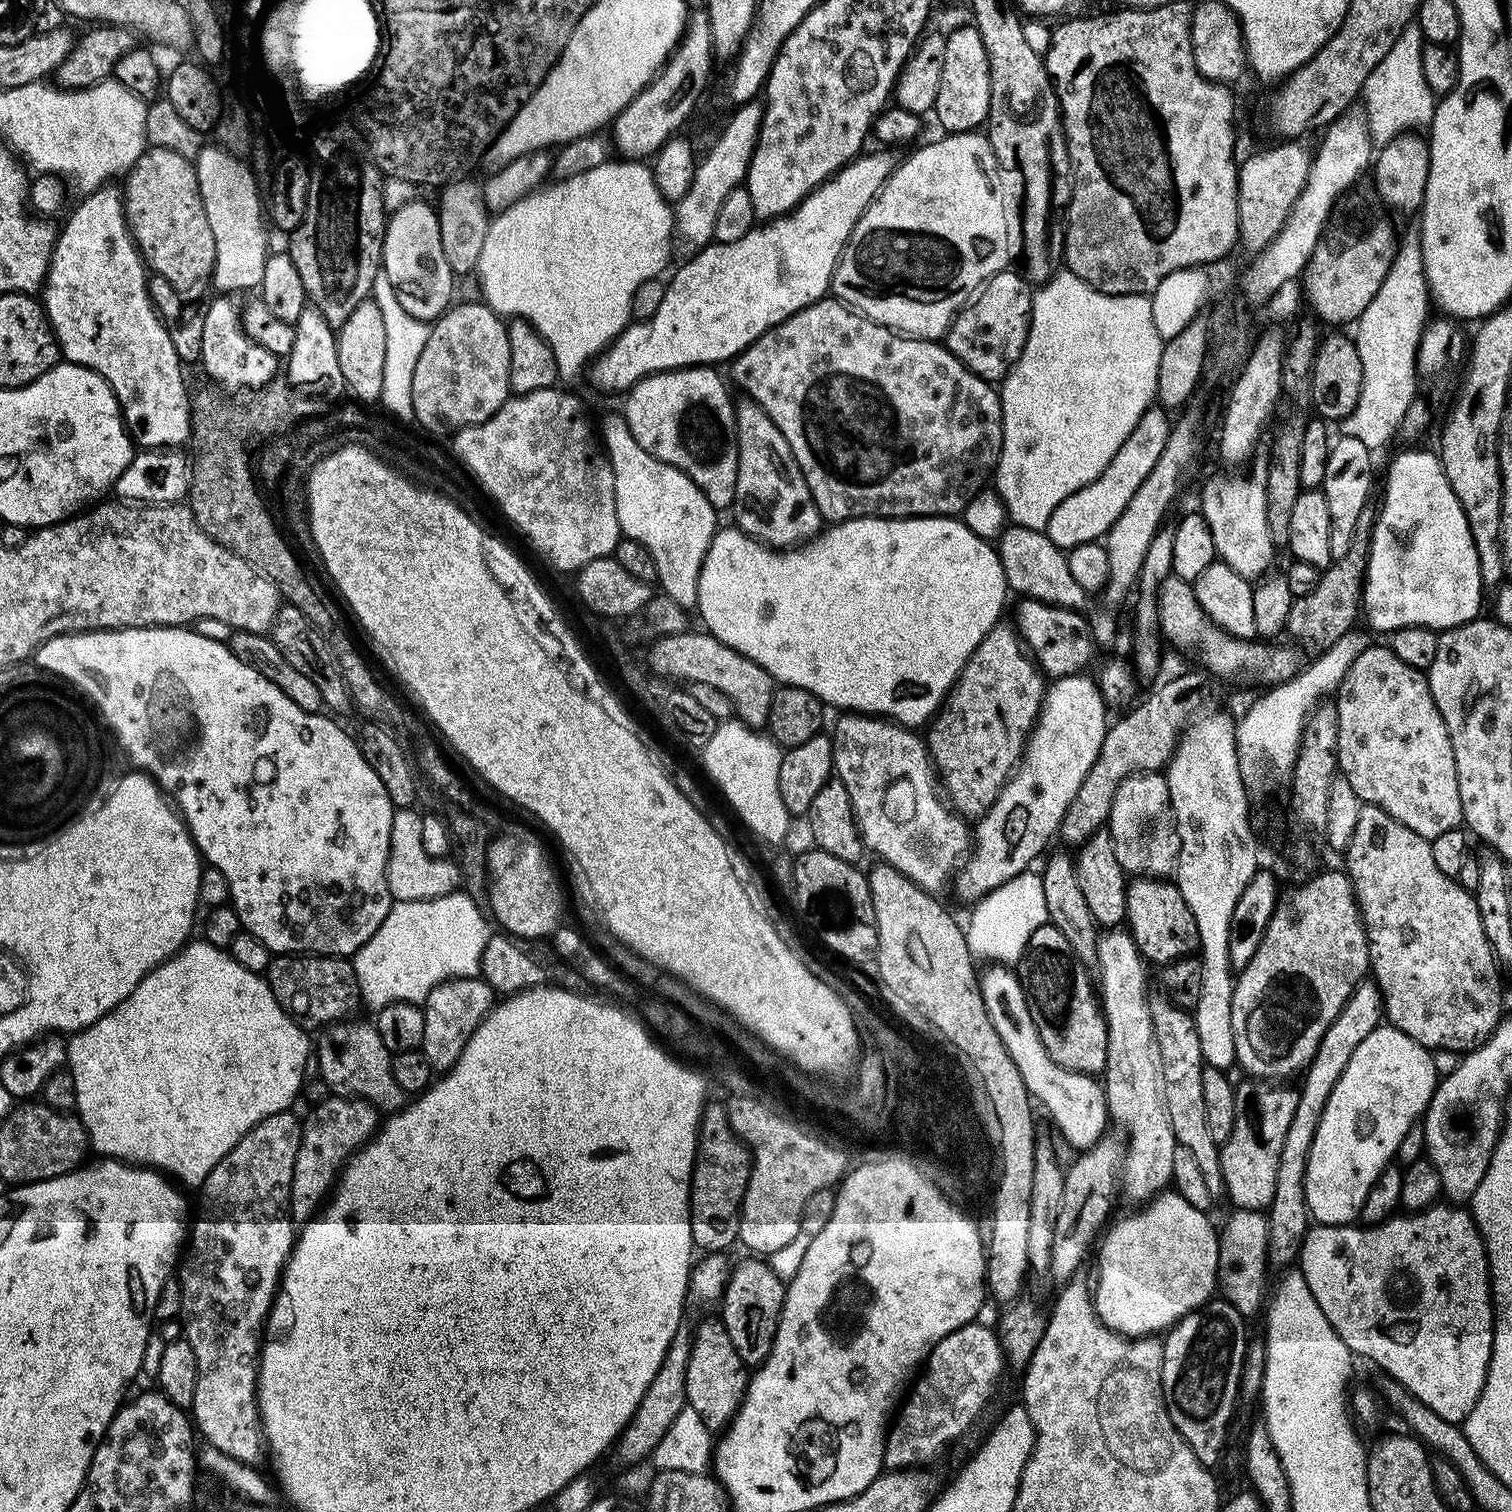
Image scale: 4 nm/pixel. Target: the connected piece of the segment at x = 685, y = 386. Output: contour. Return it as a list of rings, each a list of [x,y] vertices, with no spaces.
[[[711,365],[656,372],[637,380],[625,395],[622,415],[648,454],[687,474],[718,510],[731,507],[737,490],[736,407],[725,382]]]

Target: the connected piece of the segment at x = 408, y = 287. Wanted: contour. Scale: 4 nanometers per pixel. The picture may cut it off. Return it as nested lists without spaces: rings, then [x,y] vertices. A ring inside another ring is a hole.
[[[409,198],[391,213],[384,230],[382,269],[390,278],[394,294],[415,320],[435,322],[453,303],[454,277],[446,257],[442,255],[442,238],[435,207],[424,200]]]

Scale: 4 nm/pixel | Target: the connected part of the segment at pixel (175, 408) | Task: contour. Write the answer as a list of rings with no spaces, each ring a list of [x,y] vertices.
[[[104,188],[101,192],[92,192],[72,213],[68,216],[64,228],[59,229],[56,245],[52,251],[52,261],[48,267],[48,276],[44,279],[42,289],[42,305],[45,315],[48,316],[48,324],[52,327],[52,333],[56,336],[56,341],[60,347],[60,355],[67,363],[77,364],[83,368],[94,370],[105,382],[111,386],[116,395],[116,401],[120,404],[120,412],[124,415],[124,427],[128,430],[128,435],[132,438],[133,445],[144,450],[176,450],[189,443],[191,432],[191,406],[189,404],[190,388],[184,385],[182,365],[178,354],[174,354],[174,342],[170,342],[170,334],[165,321],[160,321],[152,306],[152,300],[148,297],[148,280],[144,277],[146,265],[138,255],[135,243],[125,225],[122,215],[122,196],[119,191],[111,192]]]

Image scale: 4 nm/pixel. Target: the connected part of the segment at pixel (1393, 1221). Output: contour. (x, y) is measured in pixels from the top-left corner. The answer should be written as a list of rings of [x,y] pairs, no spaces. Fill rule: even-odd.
[[[1436,1202],[1422,1212],[1411,1214],[1397,1214],[1388,1217],[1380,1224],[1371,1226],[1357,1226],[1351,1224],[1316,1224],[1309,1227],[1306,1238],[1300,1247],[1298,1270],[1306,1278],[1306,1286],[1310,1286],[1310,1294],[1314,1294],[1314,1302],[1322,1306],[1322,1314],[1326,1314],[1326,1322],[1334,1326],[1338,1338],[1346,1342],[1353,1357],[1365,1356],[1372,1364],[1380,1367],[1379,1371],[1385,1376],[1392,1376],[1418,1402],[1430,1406],[1434,1414],[1446,1418],[1446,1422],[1460,1424],[1474,1410],[1478,1398],[1484,1389],[1486,1374],[1492,1357],[1492,1329],[1494,1327],[1494,1313],[1492,1310],[1492,1282],[1488,1278],[1488,1255],[1484,1249],[1484,1240],[1476,1229],[1476,1221],[1467,1207],[1457,1206],[1451,1202]]]

